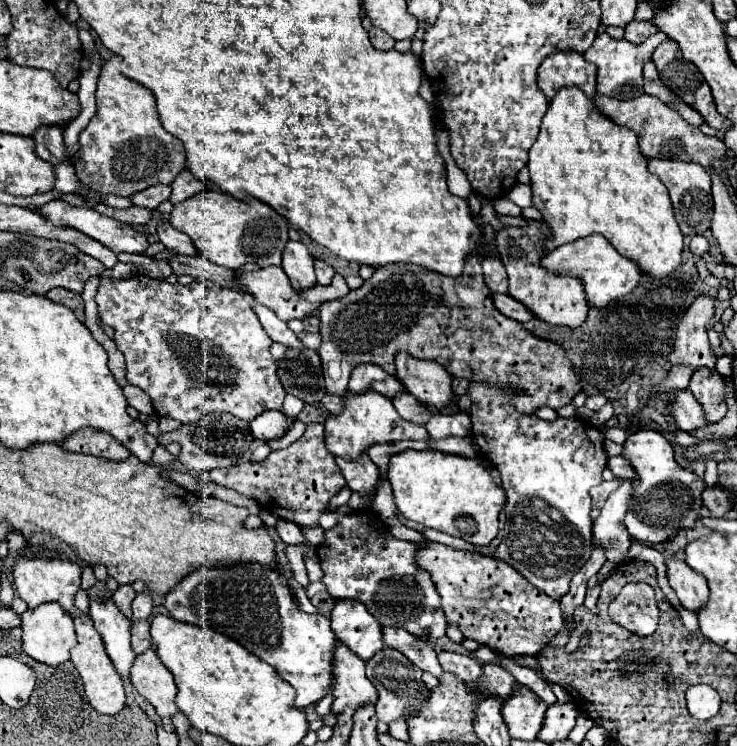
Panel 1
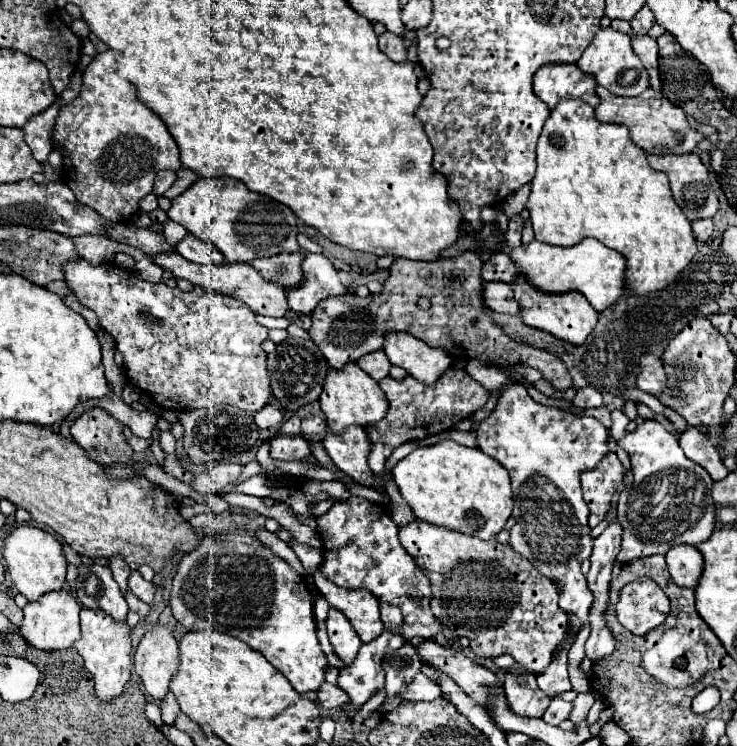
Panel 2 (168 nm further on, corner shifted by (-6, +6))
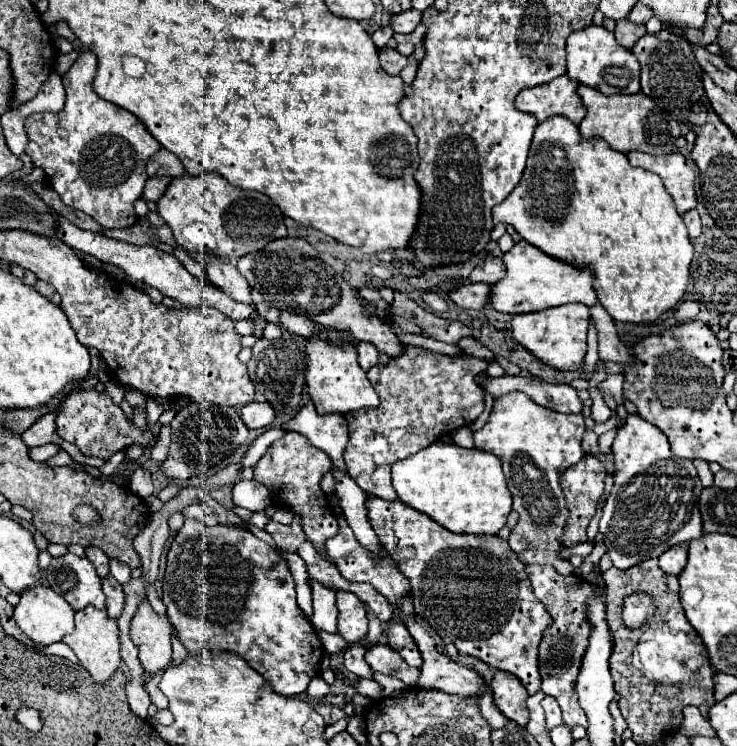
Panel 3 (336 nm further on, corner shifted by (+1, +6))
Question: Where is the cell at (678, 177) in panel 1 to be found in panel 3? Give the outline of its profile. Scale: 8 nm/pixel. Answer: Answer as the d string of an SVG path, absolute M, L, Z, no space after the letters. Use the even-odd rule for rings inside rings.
M628 152L628 162L632 166L654 172L662 178L668 194L676 202L678 214L696 208L696 194L694 194L696 174L686 164L682 154L674 152L674 154L664 154L664 156L652 156L652 154L642 154L642 152Z

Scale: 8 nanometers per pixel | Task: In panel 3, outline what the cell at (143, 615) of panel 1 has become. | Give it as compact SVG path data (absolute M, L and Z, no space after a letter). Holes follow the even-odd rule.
M110 558L110 574L112 574L120 584L124 584L124 582L130 580L130 568L128 568L126 564L122 564L120 560L114 560L114 558Z

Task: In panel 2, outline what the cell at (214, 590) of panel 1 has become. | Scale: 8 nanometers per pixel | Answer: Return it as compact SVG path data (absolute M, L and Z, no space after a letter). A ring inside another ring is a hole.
M243 530L207 536L199 548L181 558L171 586L171 610L187 630L219 630L243 640L253 650L267 656L267 660L279 672L283 672L283 676L301 696L317 692L325 682L325 670L329 662L317 640L313 594L307 588L305 578Z

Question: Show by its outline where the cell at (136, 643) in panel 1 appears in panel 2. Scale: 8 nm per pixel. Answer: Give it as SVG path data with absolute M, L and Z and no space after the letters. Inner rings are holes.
M127 592L125 594L125 600L127 600L127 604L129 604L129 620L127 620L127 626L129 628L139 628L139 626L143 626L145 624L145 618L147 618L147 614L149 614L149 604L145 604L145 602L141 602L133 592Z

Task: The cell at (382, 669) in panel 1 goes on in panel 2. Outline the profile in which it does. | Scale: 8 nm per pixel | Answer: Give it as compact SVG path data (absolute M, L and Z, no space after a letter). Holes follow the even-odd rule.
M403 644L401 648L385 656L381 666L387 674L387 682L385 682L387 698L401 698L403 688L411 684L411 680L415 678L415 674L421 670L423 664L415 648L411 644Z

